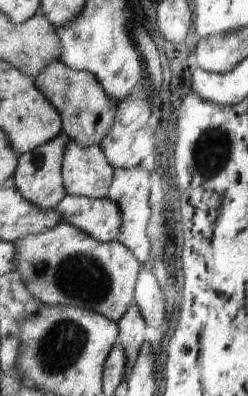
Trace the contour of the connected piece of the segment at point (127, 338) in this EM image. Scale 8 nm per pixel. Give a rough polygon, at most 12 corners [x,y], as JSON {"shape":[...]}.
{"shape":[[137,307],[117,323],[118,344],[127,355],[129,370],[145,339],[146,322]]}

